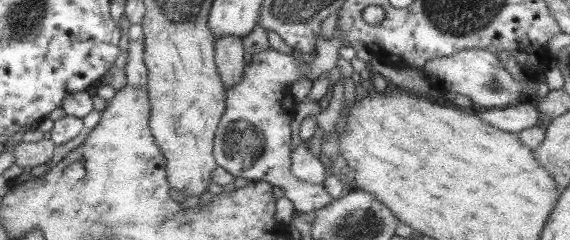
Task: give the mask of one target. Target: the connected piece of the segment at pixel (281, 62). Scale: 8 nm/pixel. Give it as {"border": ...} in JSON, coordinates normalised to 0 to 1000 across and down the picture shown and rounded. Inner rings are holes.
{"border":[[[589,113],[582,163],[554,163],[554,229],[539,238],[530,271],[512,229],[491,221],[475,196],[447,221],[440,263],[430,271],[419,346],[396,371],[396,454],[374,592],[379,683],[411,742],[425,738],[440,758],[465,758],[479,779],[491,779],[525,883],[547,892],[565,863],[574,863],[584,825],[567,771],[528,754],[511,721],[514,633],[509,517],[519,471],[519,425],[509,371],[525,329],[540,325],[551,342],[568,296],[579,304],[581,288],[591,275],[596,246],[593,204],[600,188],[604,142]]]}

